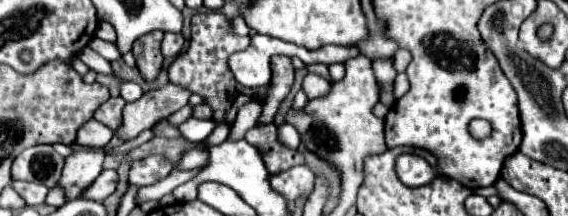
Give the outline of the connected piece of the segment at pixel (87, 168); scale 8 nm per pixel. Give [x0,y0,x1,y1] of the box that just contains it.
[59,146,103,200]

